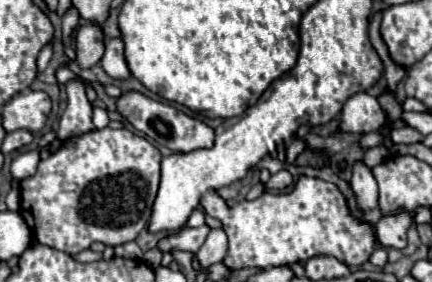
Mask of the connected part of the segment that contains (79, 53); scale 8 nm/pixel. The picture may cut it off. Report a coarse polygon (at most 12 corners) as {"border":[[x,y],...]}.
{"border":[[96,23],[76,29],[76,61],[96,65],[104,31]]}

